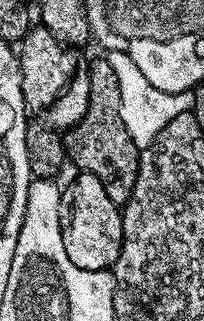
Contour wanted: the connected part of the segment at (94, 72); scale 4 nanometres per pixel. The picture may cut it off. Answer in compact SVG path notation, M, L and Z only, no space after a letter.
M104 55L88 61L88 78L90 79L90 103L86 115L74 128L63 134L64 152L67 160L77 166L79 172L94 175L110 199L118 206L130 199L134 183L138 179L140 150L136 148L126 131L119 107L122 104L121 88L118 87L117 73L110 67Z

